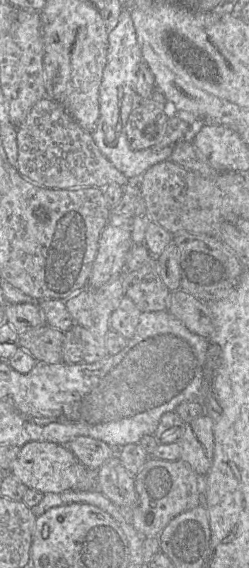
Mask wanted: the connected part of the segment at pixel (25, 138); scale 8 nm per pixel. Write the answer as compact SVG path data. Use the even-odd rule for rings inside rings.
M46 97L44 99L39 100L35 103L29 112L27 113L23 122L16 127L17 128L17 145L18 145L18 156L16 161L16 169L20 173L22 177L27 179L28 181L41 185L46 188L55 188L55 189L77 189L77 188L85 188L85 187L98 187L104 188L110 184L117 184L122 187L123 191L127 192L130 196L135 196L136 198L136 209L135 214L139 216L143 216L145 221L147 222L145 225L145 231L147 226L149 225L150 220L146 212L146 206L142 194L139 189L138 179L129 179L125 177L99 150L96 143L93 140L91 132L84 130L75 120L74 118L66 111L66 109L58 102Z

